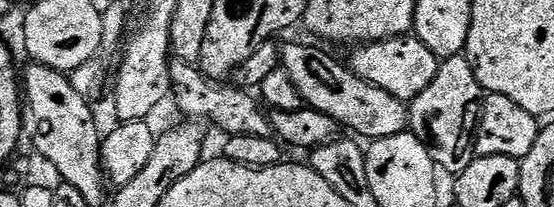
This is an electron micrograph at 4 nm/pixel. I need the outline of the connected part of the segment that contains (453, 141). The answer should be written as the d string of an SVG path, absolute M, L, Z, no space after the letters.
M466 57L444 58L439 63L437 76L409 103L409 130L429 148L432 160L440 171L448 170L457 176L477 157L475 131L479 113L483 110L485 91Z

